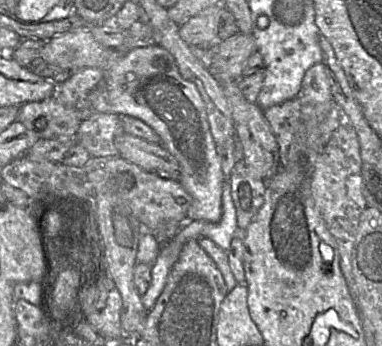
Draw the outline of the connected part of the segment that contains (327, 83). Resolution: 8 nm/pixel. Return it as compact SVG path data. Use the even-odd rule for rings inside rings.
M323 63L315 64L306 71L297 97L302 103L329 102L334 99L332 83L333 79L327 66Z

